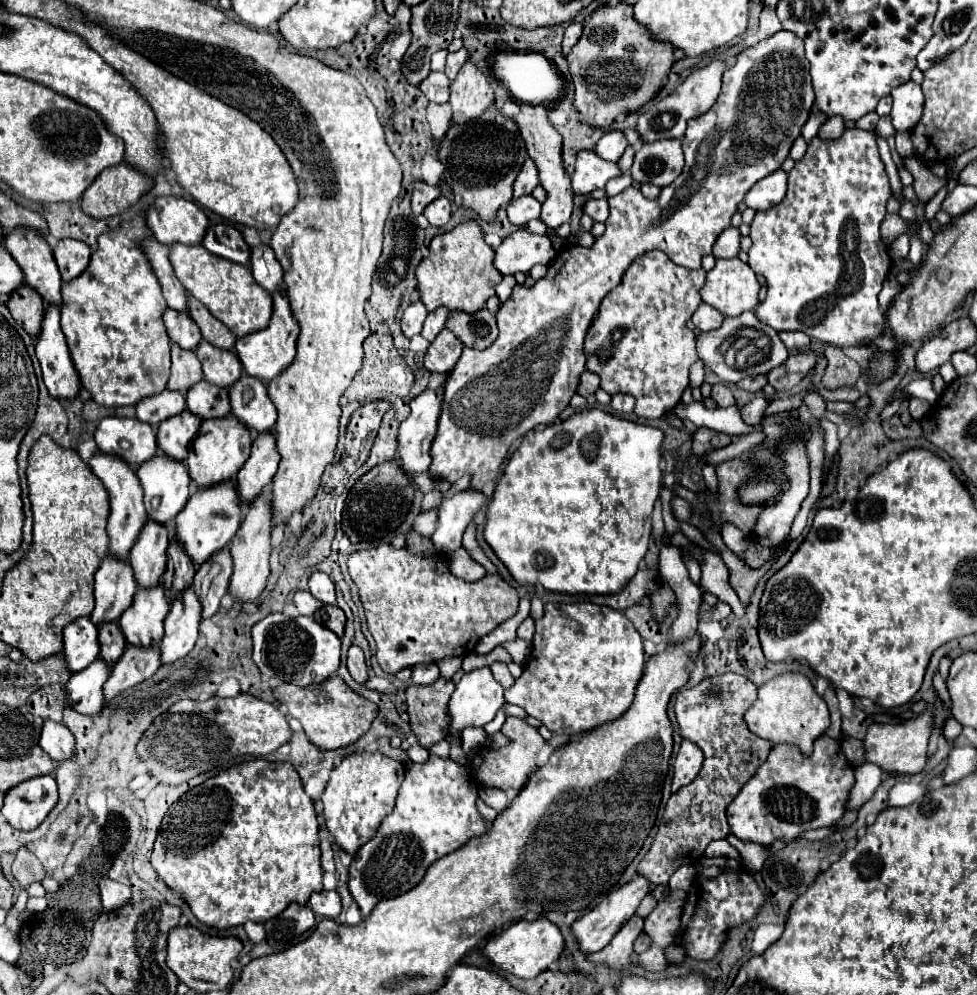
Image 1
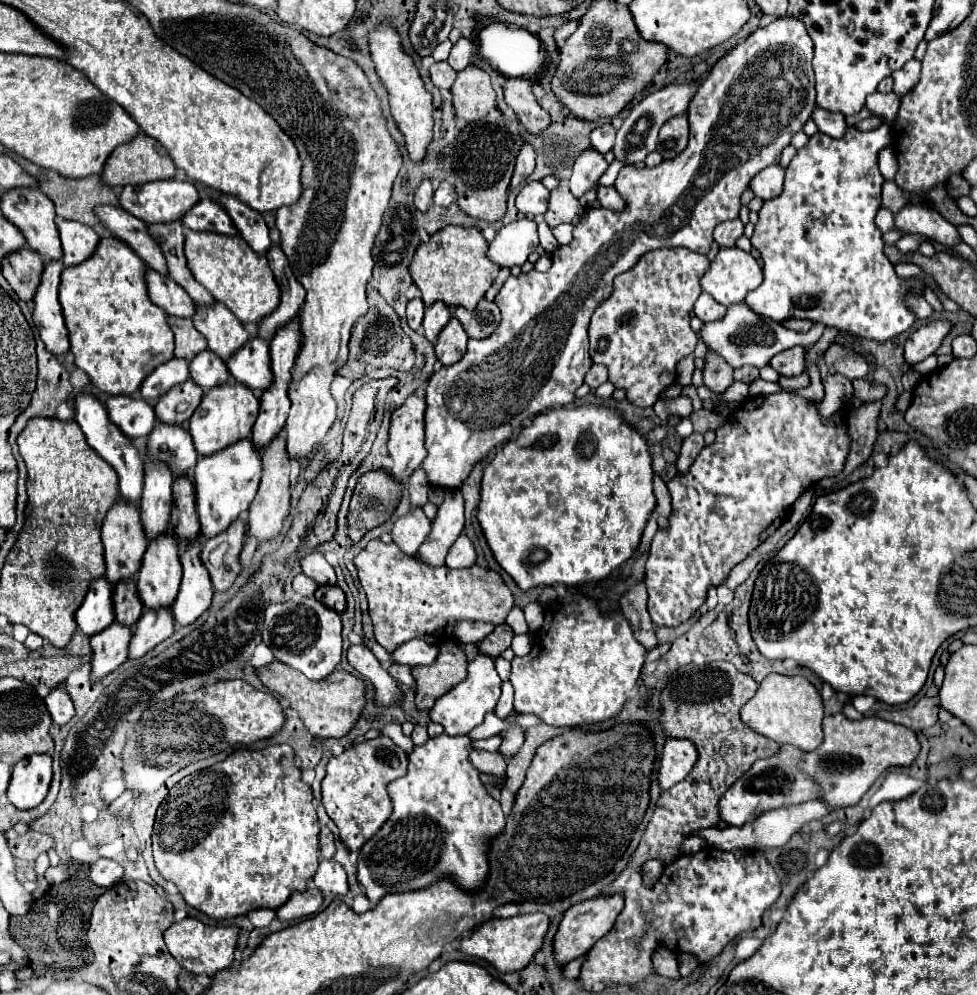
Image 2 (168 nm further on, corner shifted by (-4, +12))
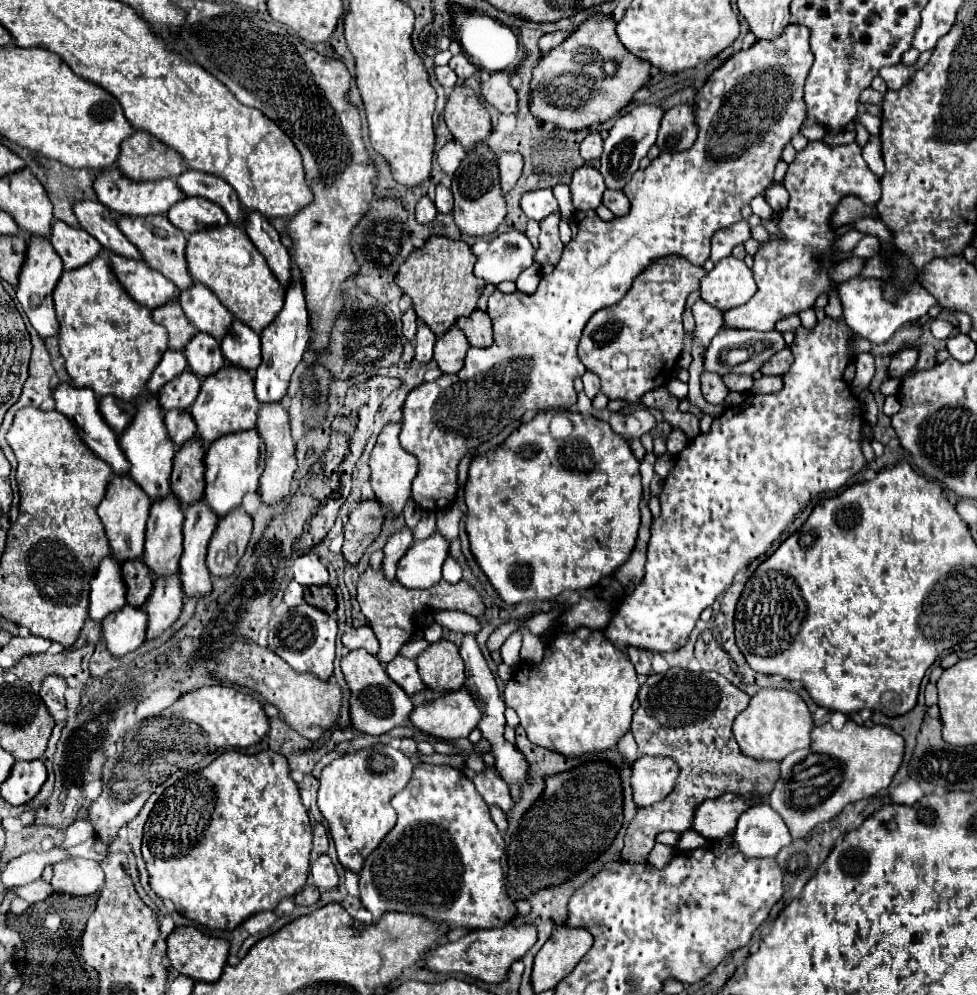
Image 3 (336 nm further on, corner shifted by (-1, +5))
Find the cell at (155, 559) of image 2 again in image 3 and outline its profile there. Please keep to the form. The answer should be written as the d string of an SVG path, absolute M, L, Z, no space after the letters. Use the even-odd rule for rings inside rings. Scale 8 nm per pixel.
M174 494L152 502L142 560L154 576L178 572L178 560L182 556L182 524L182 504Z

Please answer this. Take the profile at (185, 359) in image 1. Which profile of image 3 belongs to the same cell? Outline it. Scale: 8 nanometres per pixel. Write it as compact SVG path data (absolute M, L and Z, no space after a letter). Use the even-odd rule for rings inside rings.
M170 300L162 308L154 308L152 318L168 330L168 348L172 350L184 350L184 346L196 332L196 328L188 324L188 318L184 316L178 300Z

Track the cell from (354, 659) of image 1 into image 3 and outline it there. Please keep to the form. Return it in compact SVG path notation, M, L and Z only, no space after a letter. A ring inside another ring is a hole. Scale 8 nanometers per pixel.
M352 650L342 660L342 674L350 686L350 722L356 730L380 736L396 726L408 726L408 714L412 712L412 702L408 694L386 674L384 664L366 650Z

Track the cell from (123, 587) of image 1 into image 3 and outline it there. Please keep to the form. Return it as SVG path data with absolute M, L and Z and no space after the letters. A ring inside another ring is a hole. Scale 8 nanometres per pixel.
M112 474L108 490L98 506L98 516L106 528L106 536L112 548L112 556L118 562L126 562L130 558L140 558L144 554L144 532L146 532L146 520L152 500L148 500L148 494L128 476L128 474Z

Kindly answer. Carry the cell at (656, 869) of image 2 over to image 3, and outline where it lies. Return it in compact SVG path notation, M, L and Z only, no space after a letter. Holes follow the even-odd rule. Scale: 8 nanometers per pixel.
M656 844L654 850L648 854L648 862L656 868L664 868L676 854L676 848L666 846L666 844Z

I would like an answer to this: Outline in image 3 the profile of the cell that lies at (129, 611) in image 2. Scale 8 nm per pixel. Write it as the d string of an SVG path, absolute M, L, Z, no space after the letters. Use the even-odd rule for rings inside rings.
M130 560L128 564L122 564L122 576L128 588L128 604L144 606L152 592L152 576L148 576L148 568L144 568L142 560Z

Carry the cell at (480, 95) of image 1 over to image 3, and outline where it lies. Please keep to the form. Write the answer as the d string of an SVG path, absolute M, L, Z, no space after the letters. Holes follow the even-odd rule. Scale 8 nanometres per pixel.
M454 86L444 108L444 120L454 140L460 142L466 152L484 142L492 130L490 114L478 94L468 86Z

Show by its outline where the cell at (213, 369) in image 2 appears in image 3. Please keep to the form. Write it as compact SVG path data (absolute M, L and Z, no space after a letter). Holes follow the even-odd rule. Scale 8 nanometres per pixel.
M196 332L192 336L192 340L184 348L184 354L186 354L190 370L200 378L210 376L224 366L220 342L204 332Z

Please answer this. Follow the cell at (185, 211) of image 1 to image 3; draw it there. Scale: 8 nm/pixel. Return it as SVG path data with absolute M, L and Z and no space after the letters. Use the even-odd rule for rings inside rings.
M118 168L110 170L100 170L94 178L94 192L96 198L114 210L116 214L124 216L150 216L150 214L166 214L172 204L184 198L180 188L176 186L176 180L164 178L164 180L146 180L146 182L132 182L130 178L122 176Z

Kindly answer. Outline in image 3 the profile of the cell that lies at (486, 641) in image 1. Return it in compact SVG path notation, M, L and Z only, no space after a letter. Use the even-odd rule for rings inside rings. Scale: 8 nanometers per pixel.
M524 632L524 642L520 648L520 658L524 662L540 662L544 658L544 642L540 636Z

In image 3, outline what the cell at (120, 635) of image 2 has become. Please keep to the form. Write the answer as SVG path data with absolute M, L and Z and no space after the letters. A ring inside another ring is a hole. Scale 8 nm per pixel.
M126 604L124 610L114 612L108 620L102 620L102 640L114 656L124 656L146 640L146 626L148 616L144 616L144 608Z

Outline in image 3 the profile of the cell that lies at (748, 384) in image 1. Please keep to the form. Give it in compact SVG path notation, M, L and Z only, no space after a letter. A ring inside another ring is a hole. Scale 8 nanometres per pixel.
M728 374L728 376L722 376L722 380L734 392L748 392L754 384L752 376L744 376L744 374Z

